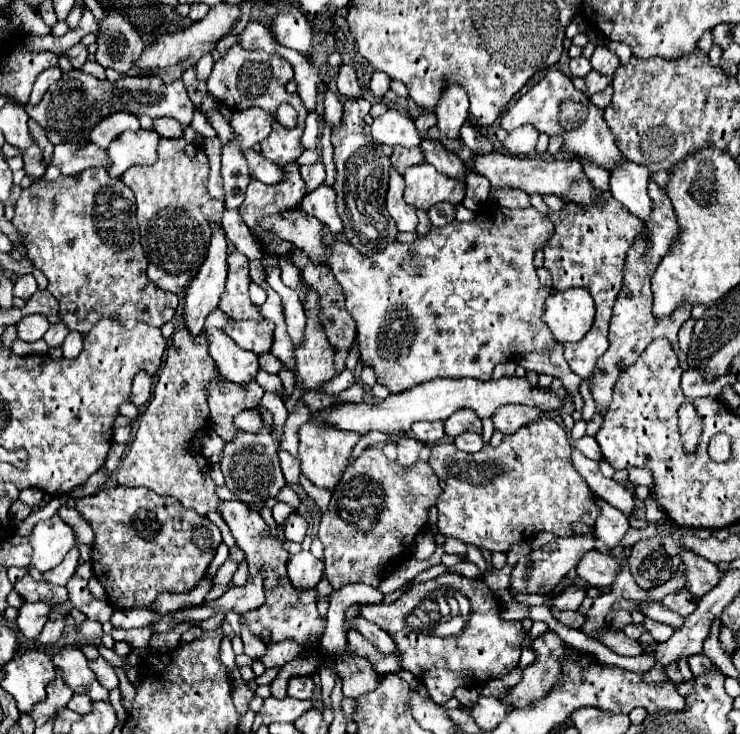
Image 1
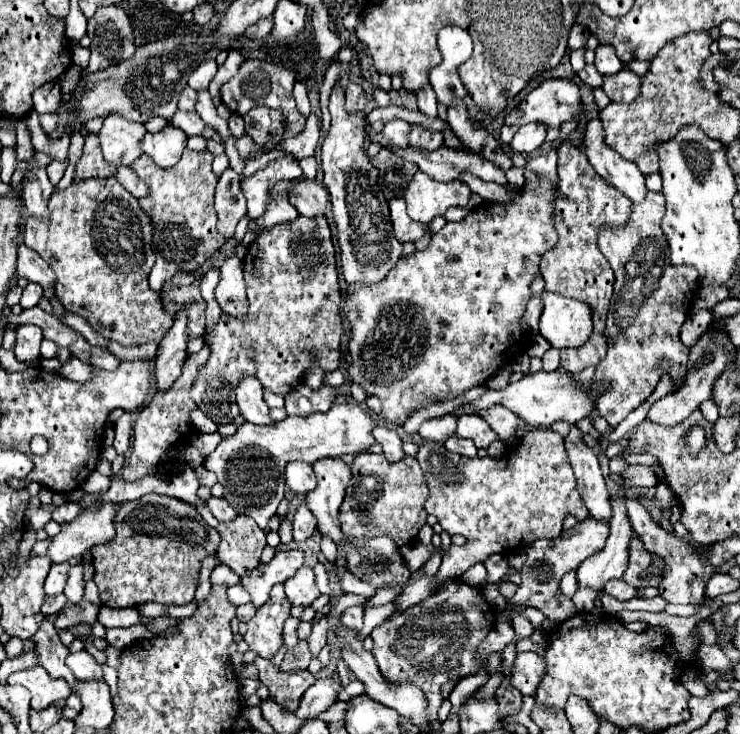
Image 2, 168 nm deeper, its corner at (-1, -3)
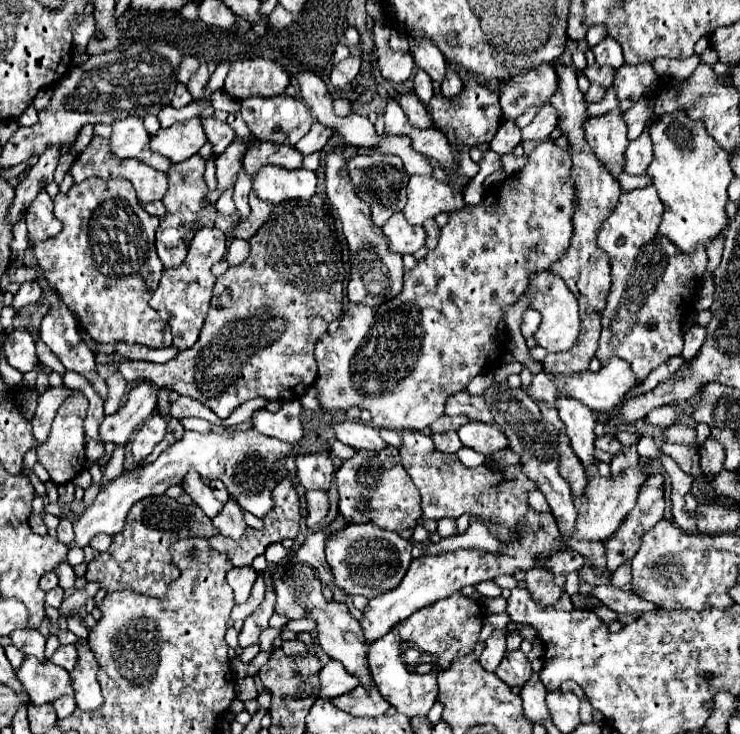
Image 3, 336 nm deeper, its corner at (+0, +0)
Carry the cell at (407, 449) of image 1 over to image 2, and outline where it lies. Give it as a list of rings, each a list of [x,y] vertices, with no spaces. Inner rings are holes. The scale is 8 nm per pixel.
[[[386,426],[374,428],[374,438],[376,438],[376,442],[382,446],[382,452],[384,452],[386,460],[396,462],[396,460],[404,458],[402,440],[400,440],[400,436],[398,436],[392,428],[386,428]]]

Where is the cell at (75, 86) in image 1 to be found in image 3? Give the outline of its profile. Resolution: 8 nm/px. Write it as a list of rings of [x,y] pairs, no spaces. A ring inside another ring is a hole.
[[[203,117],[201,123],[203,123],[205,135],[207,135],[209,143],[213,145],[215,153],[217,153],[217,155],[223,153],[225,147],[227,147],[227,145],[233,141],[233,137],[235,137],[233,129],[231,129],[225,121],[217,121],[217,119],[213,119],[213,117]]]

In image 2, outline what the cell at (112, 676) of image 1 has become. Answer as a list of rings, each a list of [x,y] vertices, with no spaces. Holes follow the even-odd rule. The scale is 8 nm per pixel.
[[[84,650],[70,654],[66,658],[66,666],[78,680],[102,680],[102,666]]]

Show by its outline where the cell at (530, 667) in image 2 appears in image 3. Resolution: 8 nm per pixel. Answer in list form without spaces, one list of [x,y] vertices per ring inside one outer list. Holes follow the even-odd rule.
[[[511,651],[495,669],[495,675],[509,687],[523,687],[531,677],[531,663],[523,651]]]

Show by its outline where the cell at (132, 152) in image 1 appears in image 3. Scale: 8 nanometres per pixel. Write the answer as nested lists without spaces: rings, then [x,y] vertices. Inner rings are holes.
[[[193,117],[167,129],[159,129],[159,133],[151,137],[151,151],[161,153],[171,163],[181,163],[195,155],[205,141],[207,137],[203,133],[201,119]]]

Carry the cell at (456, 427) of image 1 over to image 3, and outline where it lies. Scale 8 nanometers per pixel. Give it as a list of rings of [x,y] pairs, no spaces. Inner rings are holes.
[[[469,421],[457,433],[459,433],[461,443],[465,447],[471,447],[471,449],[485,453],[485,455],[491,455],[499,449],[505,449],[509,443],[507,437],[497,427],[481,423],[481,421]]]

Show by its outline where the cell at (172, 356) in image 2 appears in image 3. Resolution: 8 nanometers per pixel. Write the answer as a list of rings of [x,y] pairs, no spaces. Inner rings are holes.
[[[153,383],[137,385],[129,393],[127,403],[121,405],[117,413],[105,415],[99,427],[101,443],[107,443],[107,441],[113,441],[115,445],[127,443],[133,437],[135,429],[153,413],[157,405],[157,391],[159,387],[155,387]]]

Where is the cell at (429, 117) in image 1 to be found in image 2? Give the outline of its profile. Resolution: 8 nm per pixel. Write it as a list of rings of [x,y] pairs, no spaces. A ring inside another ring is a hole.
[[[426,84],[422,90],[418,90],[418,110],[430,118],[436,116],[436,96],[430,84]]]

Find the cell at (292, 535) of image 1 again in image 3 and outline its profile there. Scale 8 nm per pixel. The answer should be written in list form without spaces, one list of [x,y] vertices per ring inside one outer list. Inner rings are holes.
[[[307,491],[305,501],[307,501],[305,527],[315,527],[329,513],[329,497],[325,491]]]

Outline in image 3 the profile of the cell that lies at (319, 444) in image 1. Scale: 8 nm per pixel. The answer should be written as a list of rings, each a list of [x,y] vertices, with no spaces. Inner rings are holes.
[[[345,525],[337,533],[331,533],[325,545],[327,561],[333,569],[333,577],[351,595],[379,597],[395,589],[405,577],[411,565],[411,541],[401,539],[393,531],[385,531],[373,525]]]

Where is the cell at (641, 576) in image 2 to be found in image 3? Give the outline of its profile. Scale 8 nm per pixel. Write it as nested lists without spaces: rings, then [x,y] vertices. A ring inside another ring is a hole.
[[[625,561],[625,563],[613,573],[611,583],[617,585],[617,587],[623,587],[623,585],[631,583],[631,563],[629,563],[629,561]]]

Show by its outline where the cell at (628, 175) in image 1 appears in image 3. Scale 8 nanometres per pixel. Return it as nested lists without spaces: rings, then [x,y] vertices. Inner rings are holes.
[[[613,109],[601,117],[585,121],[585,141],[591,145],[597,161],[613,175],[619,177],[625,169],[625,145],[627,125],[621,119],[621,111]]]

